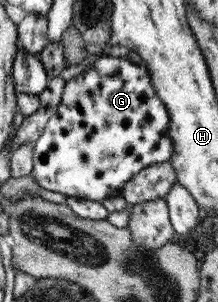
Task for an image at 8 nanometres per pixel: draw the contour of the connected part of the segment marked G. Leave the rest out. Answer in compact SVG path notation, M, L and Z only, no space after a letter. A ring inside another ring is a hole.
M105 52L85 70L65 82L56 112L49 117L33 143L30 176L40 188L47 191L101 202L118 195L125 183L145 166L170 161L172 143L167 135L169 120L165 106L156 96L145 65Z

